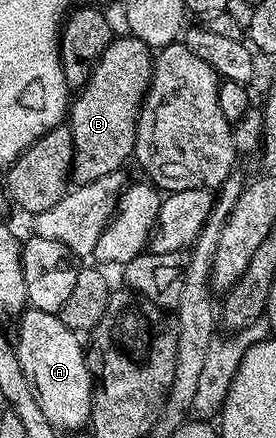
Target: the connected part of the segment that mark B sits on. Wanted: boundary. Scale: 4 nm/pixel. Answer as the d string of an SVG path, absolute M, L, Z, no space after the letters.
M132 34L116 36L96 63L91 77L72 98L67 125L73 138L71 179L74 184L99 181L99 177L107 177L107 173L122 170L128 159L130 162L138 113L153 76L154 58L152 48Z

